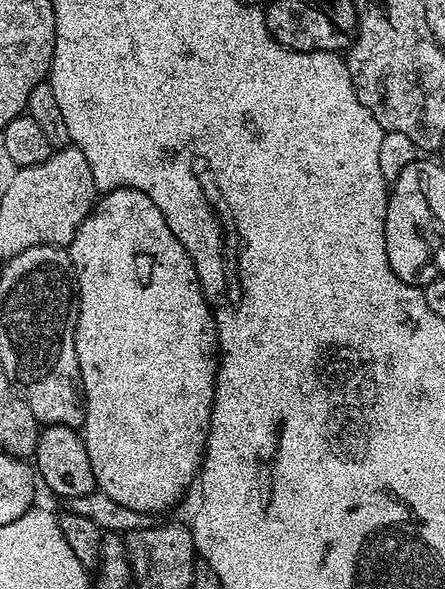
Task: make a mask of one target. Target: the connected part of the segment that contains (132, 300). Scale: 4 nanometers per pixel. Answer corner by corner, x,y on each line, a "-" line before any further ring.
112,189
97,200
88,218
78,227
70,246
72,255
72,272
76,274
78,290
78,308
76,310
76,350
80,364
80,378
84,384
84,423
82,436
86,443
86,451
90,455
90,467
94,467
94,479
97,490
122,507
130,507
130,511
159,515
163,509
176,505
184,497
188,488
193,488
198,474
204,464
204,448
208,442
210,415
216,390
216,367
218,364
218,342
216,339
216,320
212,317
212,309
198,279
198,271
182,243
170,231
162,211
154,207
154,199
150,195
142,195
142,191
133,189

